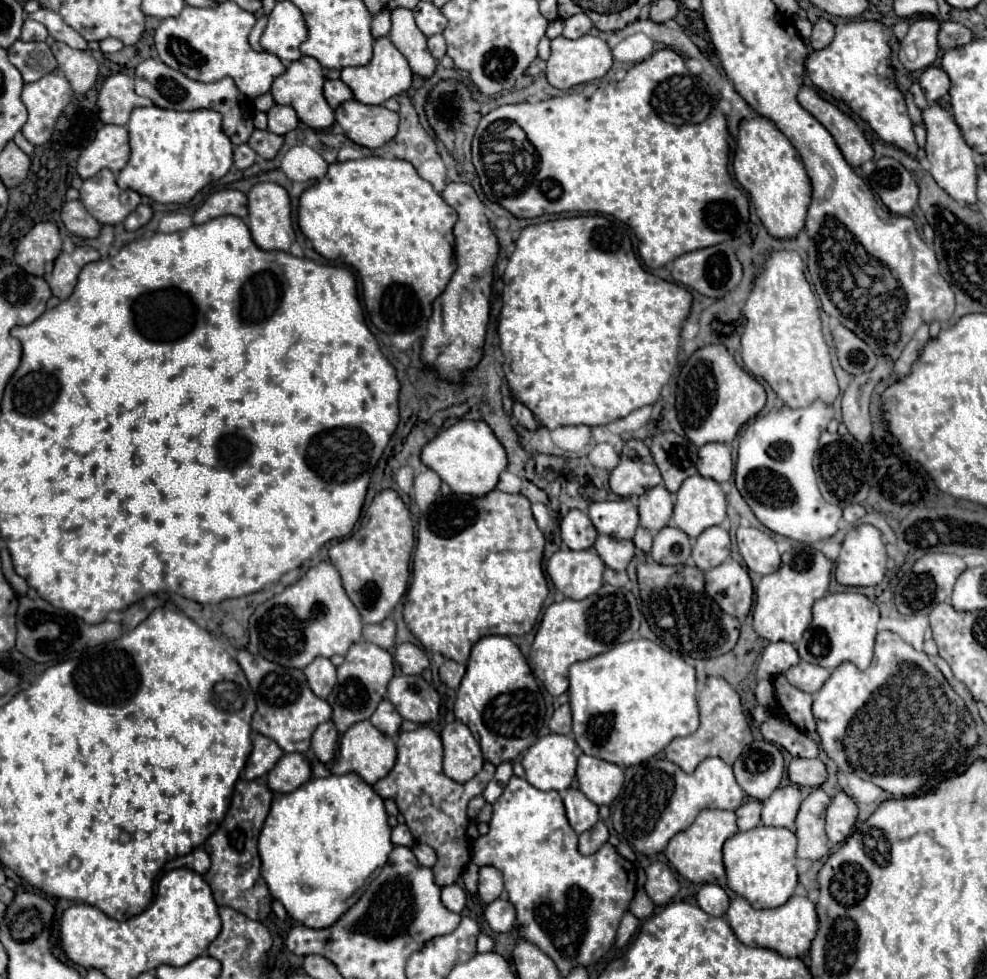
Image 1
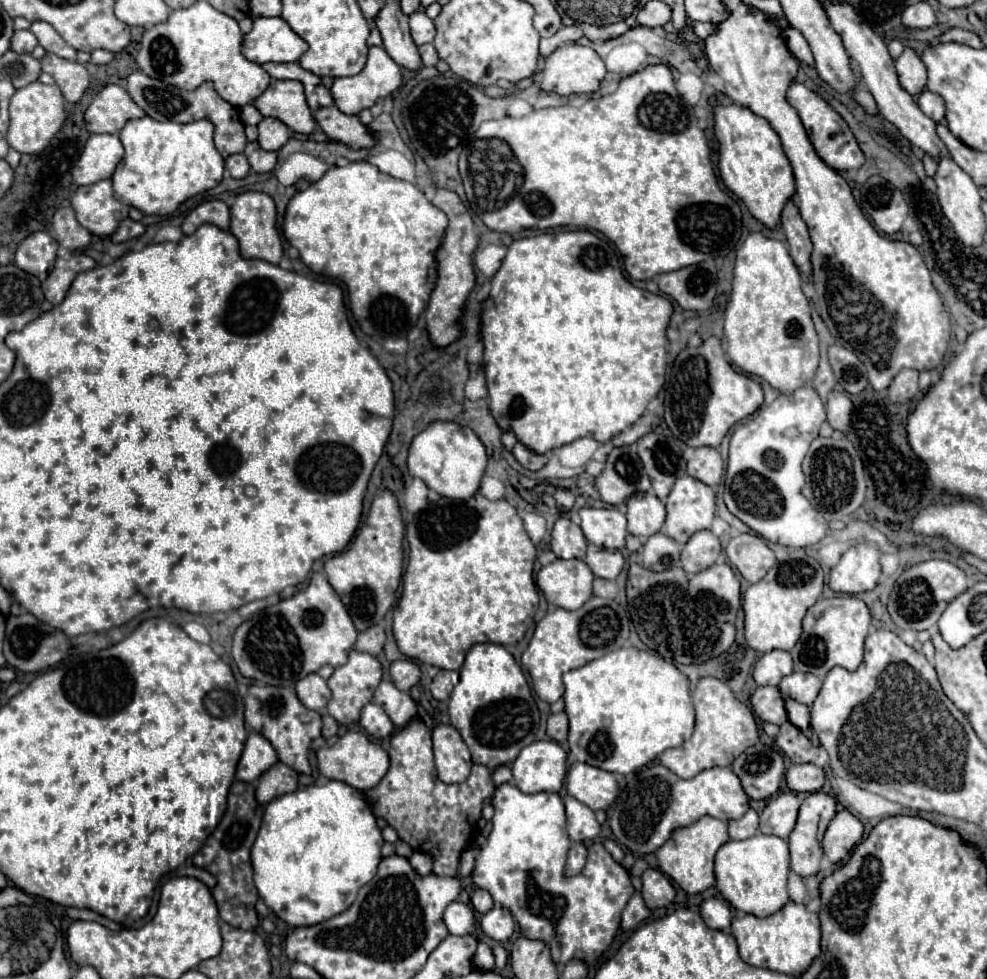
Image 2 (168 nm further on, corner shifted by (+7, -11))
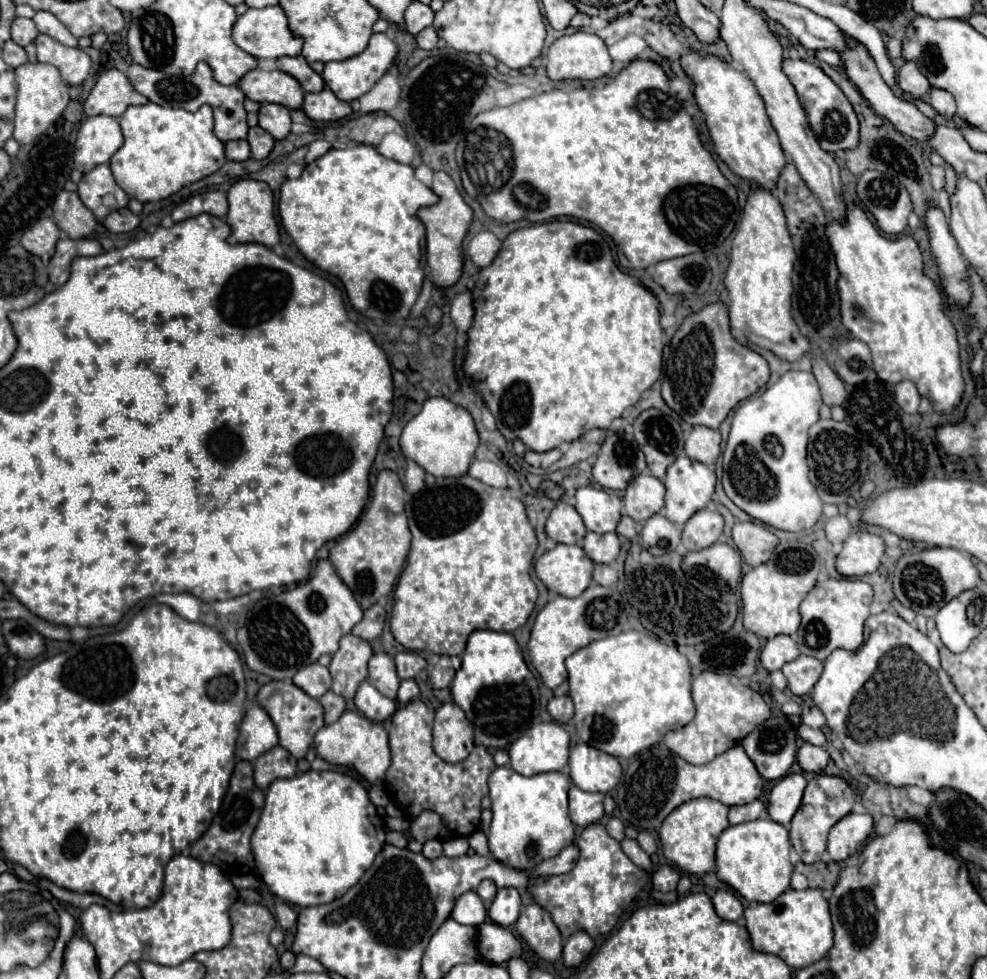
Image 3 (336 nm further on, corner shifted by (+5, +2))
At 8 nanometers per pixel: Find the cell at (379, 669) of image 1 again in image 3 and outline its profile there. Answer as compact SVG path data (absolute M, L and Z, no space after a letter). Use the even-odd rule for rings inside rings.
M348 633L340 639L340 649L328 665L332 675L332 691L344 699L354 699L356 689L368 679L368 661L374 649L368 641Z

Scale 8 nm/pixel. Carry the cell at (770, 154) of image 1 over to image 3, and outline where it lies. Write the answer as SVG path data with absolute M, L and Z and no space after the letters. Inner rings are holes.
M686 53L682 57L682 67L696 85L694 97L700 111L704 113L718 157L738 177L750 183L760 181L760 185L770 191L772 185L776 185L776 177L780 177L780 169L784 169L786 155L778 143L776 131L770 125L756 85L748 75L732 69L726 61L704 53Z

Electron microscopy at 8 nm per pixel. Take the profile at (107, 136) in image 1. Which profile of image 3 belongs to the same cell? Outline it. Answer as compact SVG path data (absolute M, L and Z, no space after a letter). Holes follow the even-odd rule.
M108 115L88 117L78 131L74 147L74 167L82 173L88 173L96 165L108 163L122 143L124 137L118 119Z

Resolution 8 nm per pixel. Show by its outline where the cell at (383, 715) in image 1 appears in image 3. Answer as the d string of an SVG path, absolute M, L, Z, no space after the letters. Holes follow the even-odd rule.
M364 681L354 697L354 703L358 707L358 711L368 717L370 721L376 723L384 723L386 719L390 719L396 711L396 703L388 697L384 697L378 689L374 689L368 681Z

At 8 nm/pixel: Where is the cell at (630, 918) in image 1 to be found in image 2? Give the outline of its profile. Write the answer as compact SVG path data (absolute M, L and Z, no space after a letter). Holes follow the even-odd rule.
M634 892L630 902L626 904L626 910L622 914L622 928L624 930L634 930L638 924L642 924L648 916L652 914L652 910L644 904L642 900L642 892Z

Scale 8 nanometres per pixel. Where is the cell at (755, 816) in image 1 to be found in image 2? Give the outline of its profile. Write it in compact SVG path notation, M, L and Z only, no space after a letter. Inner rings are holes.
M752 808L742 818L730 820L730 826L728 826L730 840L746 840L756 832L758 832L758 814Z

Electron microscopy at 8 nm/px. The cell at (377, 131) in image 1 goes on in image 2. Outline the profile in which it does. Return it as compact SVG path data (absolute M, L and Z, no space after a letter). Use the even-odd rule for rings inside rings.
M328 106L318 108L314 112L314 120L330 140L342 142L350 148L370 148L370 134L366 134L366 126L358 116L348 116L336 106Z

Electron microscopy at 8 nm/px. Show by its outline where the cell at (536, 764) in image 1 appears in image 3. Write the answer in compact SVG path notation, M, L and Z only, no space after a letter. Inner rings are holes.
M558 723L532 725L510 745L510 765L526 777L562 771L568 763L568 739L568 733Z

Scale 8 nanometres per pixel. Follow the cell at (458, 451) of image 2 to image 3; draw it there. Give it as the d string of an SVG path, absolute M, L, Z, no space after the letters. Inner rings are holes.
M432 397L424 403L422 411L404 427L400 437L402 453L416 461L422 469L426 469L434 477L462 477L468 473L468 467L476 455L480 437L474 425L472 415L444 399L444 397Z

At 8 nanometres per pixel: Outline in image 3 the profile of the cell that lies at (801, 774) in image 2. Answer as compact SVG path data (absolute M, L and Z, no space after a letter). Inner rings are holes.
M804 743L796 755L800 769L808 771L808 773L822 773L824 767L828 765L828 759L830 759L830 755L824 747L816 747L810 743Z

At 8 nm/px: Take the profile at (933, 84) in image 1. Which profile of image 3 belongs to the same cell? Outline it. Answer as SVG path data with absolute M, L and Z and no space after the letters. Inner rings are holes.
M930 89L928 103L940 113L942 119L952 119L956 113L956 101L954 97L944 89Z

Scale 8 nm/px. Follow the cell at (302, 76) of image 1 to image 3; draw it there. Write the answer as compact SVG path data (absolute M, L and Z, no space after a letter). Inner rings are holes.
M252 69L240 79L240 87L248 99L258 103L278 103L288 109L300 109L304 103L304 91L288 73Z

